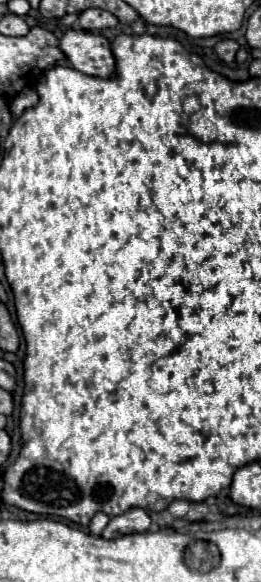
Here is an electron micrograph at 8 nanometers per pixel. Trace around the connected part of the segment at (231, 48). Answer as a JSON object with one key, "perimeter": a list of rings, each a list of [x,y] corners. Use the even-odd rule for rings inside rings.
{"perimeter":[[[220,40],[214,46],[214,52],[218,54],[218,58],[222,62],[232,62],[234,56],[236,56],[236,52],[238,52],[238,48],[240,48],[240,44],[236,40]]]}

